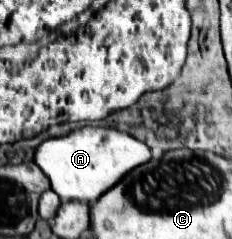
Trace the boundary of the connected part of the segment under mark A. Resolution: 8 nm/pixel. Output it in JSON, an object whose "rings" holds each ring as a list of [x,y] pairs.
{"rings":[[[84,126],[62,138],[50,138],[36,150],[34,162],[40,164],[42,172],[50,178],[52,190],[66,200],[80,200],[94,204],[120,176],[126,176],[132,168],[150,160],[150,148],[132,138],[126,132],[114,128],[92,128]]]}

